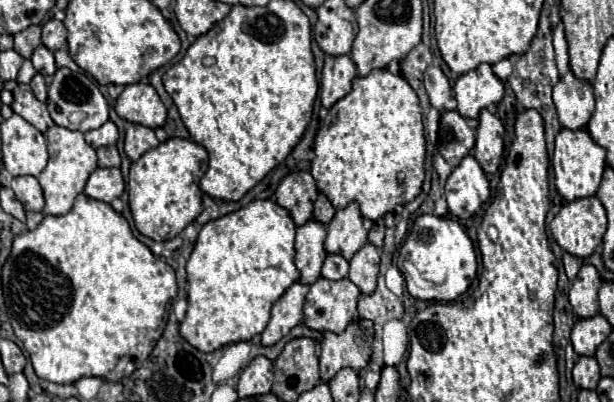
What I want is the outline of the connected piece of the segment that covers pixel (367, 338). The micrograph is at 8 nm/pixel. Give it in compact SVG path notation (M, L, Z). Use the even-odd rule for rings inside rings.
M357 321L349 323L349 327L335 335L325 333L321 343L321 381L329 383L339 369L355 369L361 371L369 365L373 345L373 323Z

